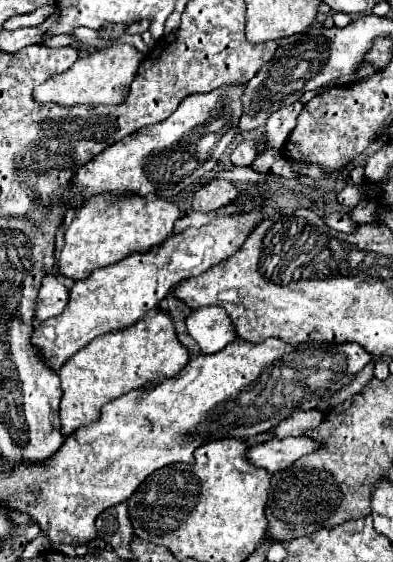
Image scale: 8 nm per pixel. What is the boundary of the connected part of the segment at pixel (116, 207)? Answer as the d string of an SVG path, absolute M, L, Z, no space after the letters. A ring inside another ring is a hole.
M107 196L91 198L79 210L65 230L65 246L59 254L59 274L71 280L87 278L95 268L115 264L133 252L145 252L159 246L173 234L173 224L179 218L179 208L163 198L125 196L107 200Z

